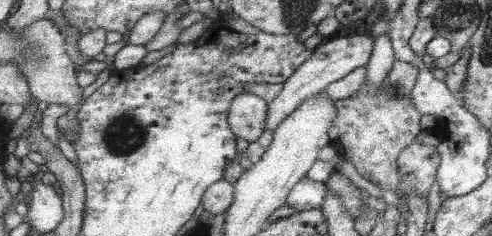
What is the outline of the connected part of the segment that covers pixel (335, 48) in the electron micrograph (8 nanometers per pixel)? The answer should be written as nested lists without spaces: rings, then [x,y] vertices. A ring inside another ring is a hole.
[[[352,33],[323,40],[315,49],[313,56],[295,70],[294,75],[282,85],[280,94],[269,103],[266,130],[276,130],[277,126],[295,112],[303,102],[323,92],[332,83],[345,79],[349,73],[366,68],[371,60],[375,43],[370,33],[366,35]]]

